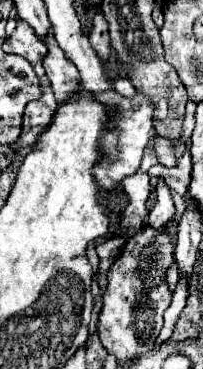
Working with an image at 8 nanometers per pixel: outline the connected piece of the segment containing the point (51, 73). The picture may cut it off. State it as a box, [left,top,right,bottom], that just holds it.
[43,33,81,103]

